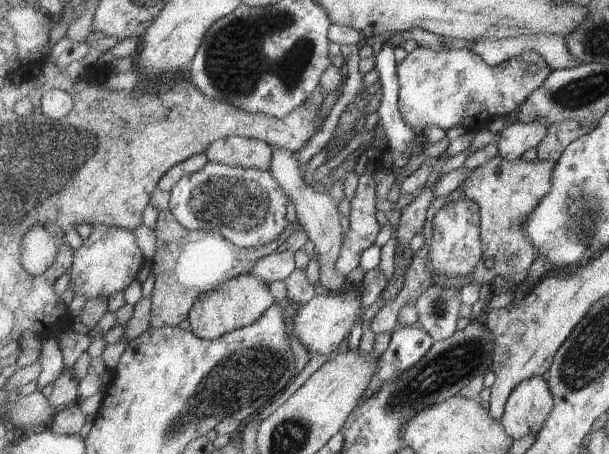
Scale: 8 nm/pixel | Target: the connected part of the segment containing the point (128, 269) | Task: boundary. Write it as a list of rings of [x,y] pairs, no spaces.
[[[97,225],[91,230],[83,246],[75,250],[74,261],[69,272],[69,287],[77,296],[86,300],[108,298],[111,294],[124,291],[131,282],[138,280],[139,270],[146,256],[138,245],[134,231],[117,226]]]

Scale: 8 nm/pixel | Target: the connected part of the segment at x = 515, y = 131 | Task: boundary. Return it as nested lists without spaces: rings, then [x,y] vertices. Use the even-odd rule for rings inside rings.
[[[514,120],[498,134],[496,143],[503,158],[517,160],[529,148],[538,147],[547,134],[549,125],[545,123],[522,123]]]

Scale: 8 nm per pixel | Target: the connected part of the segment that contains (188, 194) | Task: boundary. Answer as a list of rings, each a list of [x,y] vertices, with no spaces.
[[[209,161],[203,170],[184,176],[170,193],[169,210],[185,228],[192,231],[219,233],[239,248],[271,244],[271,242],[279,240],[279,236],[291,224],[287,220],[287,206],[289,206],[290,198],[270,170],[232,167]]]

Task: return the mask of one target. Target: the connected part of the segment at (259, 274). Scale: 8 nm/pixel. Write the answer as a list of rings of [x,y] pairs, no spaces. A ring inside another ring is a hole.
[[[287,248],[283,252],[273,252],[265,258],[261,258],[251,271],[253,276],[273,283],[274,281],[286,281],[295,269],[295,251]]]

